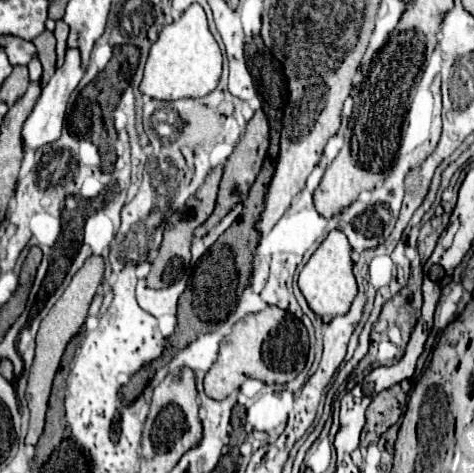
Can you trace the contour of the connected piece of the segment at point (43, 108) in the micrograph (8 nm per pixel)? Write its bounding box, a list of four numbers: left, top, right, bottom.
[22,49,84,151]

